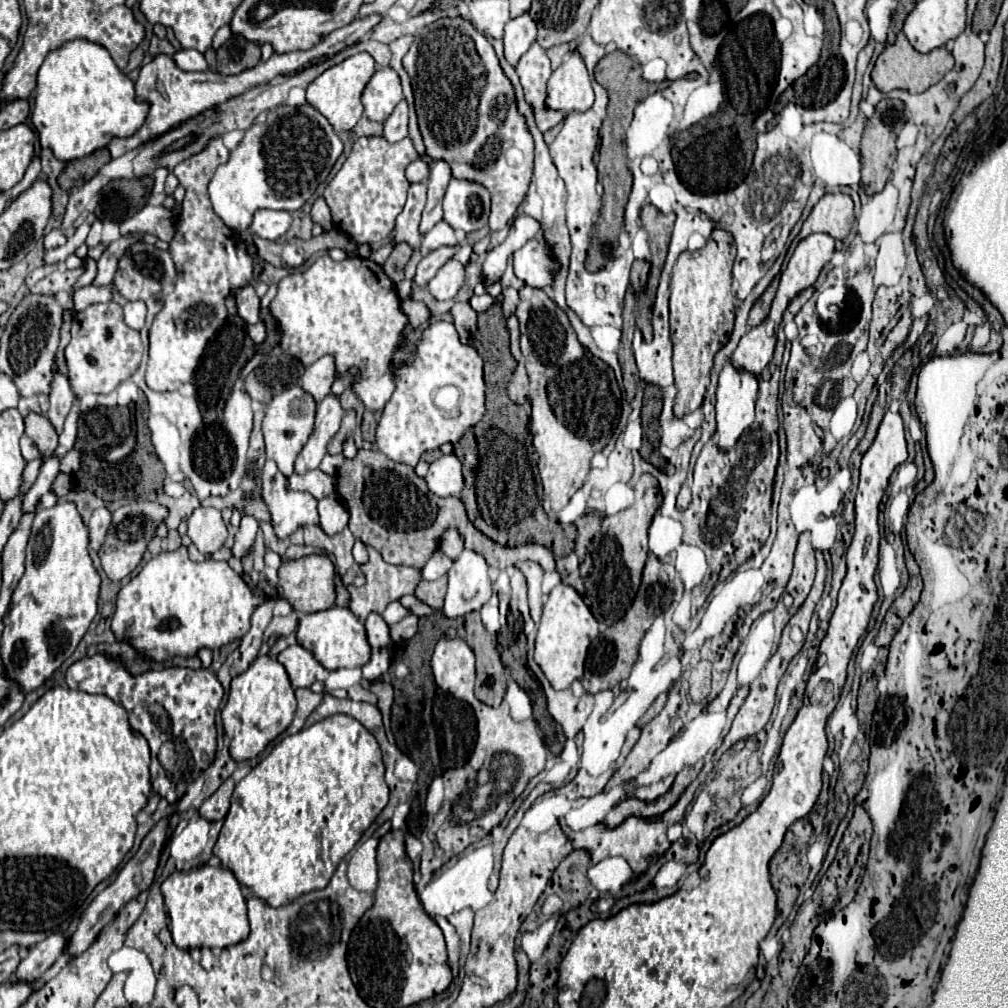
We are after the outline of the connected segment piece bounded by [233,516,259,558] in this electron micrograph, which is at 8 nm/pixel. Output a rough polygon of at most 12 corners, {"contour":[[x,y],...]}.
{"contour":[[251,516],[241,518],[233,554],[237,558],[253,544],[259,522]]}

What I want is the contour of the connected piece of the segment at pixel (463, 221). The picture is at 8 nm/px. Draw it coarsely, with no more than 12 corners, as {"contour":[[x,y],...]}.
{"contour":[[453,178],[443,220],[473,232],[487,224],[489,190]]}

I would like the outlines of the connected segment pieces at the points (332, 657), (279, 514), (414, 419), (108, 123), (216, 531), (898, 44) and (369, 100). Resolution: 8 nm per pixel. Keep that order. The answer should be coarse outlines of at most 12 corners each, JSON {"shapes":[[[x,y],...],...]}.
{"shapes":[[[349,608],[303,614],[297,642],[327,670],[363,666],[365,626]],[[273,460],[263,502],[279,540],[319,524],[317,500],[289,488]],[[435,322],[376,428],[415,466],[485,412],[483,360]],[[99,44],[39,68],[31,118],[65,162],[133,136],[149,104]],[[199,506],[187,518],[187,536],[201,554],[227,540],[217,508]],[[899,32],[879,54],[873,84],[925,92],[953,68],[945,48],[921,54]],[[391,66],[371,76],[361,96],[365,116],[383,122],[403,90]]]}

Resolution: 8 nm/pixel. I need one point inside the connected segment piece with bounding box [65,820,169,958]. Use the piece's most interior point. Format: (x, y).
(137, 874)

